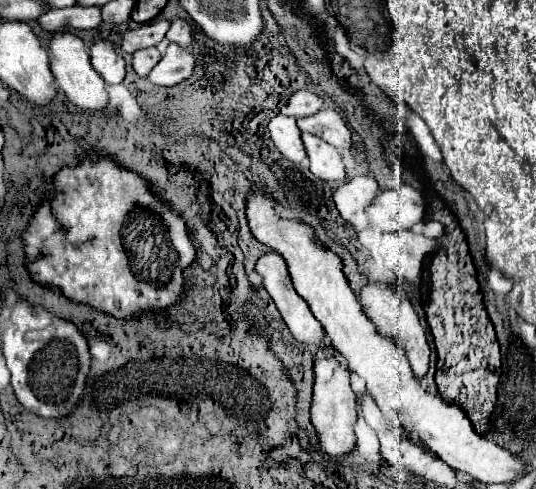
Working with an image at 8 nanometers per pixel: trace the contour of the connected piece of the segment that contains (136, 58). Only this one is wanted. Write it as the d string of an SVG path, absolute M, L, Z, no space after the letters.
M153 46L153 48L137 50L137 52L133 52L133 70L135 70L141 78L145 78L159 60L161 60L161 54L159 54L159 50L157 50L155 46Z

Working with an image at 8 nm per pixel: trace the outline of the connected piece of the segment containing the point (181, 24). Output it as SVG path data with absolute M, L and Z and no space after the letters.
M175 18L175 20L171 22L171 28L169 28L169 32L167 32L165 38L167 38L169 42L179 44L181 48L189 48L191 42L193 42L191 28L189 28L189 24L187 24L185 20L181 20L181 18Z

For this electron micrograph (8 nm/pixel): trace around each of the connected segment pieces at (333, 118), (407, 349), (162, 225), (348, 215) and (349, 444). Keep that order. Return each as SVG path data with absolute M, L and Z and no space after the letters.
M323 108L321 112L317 112L313 116L297 120L297 124L303 132L315 134L339 150L349 150L353 146L351 130L349 130L347 122L333 108Z
M375 284L375 286L365 286L361 290L361 298L359 298L365 314L373 320L375 328L381 332L381 336L387 336L391 340L395 340L397 348L401 348L407 358L409 358L409 364L411 364L411 370L413 374L417 376L417 380L425 380L425 374L427 374L427 368L429 368L429 344L427 344L427 338L425 338L425 330L409 302L409 296L407 292L399 290L395 292L393 288L389 288L387 284Z
M99 158L97 162L91 162L91 160L83 160L77 168L63 168L57 176L55 176L55 188L57 192L51 196L51 202L45 202L39 206L39 210L35 212L27 232L23 234L23 242L25 242L25 252L27 252L27 268L33 276L33 280L39 280L41 284L53 284L57 286L59 290L63 290L63 294L69 298L69 300L75 300L75 302L83 302L83 304L89 304L93 308L99 308L115 318L139 318L141 312L147 312L149 308L155 308L155 310L161 310L161 308L169 308L171 304L177 304L183 296L183 270L195 260L195 246L187 234L187 228L185 228L185 222L179 214L175 214L165 202L161 202L151 190L149 190L149 184L145 178L137 176L135 172L131 170L125 170L125 168L119 168L113 160L109 158Z
M355 176L335 190L333 200L341 218L359 230L365 224L365 210L373 204L377 192L379 186L373 176Z
M333 348L317 352L315 360L315 384L313 384L313 402L311 402L311 424L317 432L319 448L329 458L343 458L351 454L357 446L355 424L357 424L357 396L349 384L349 366L347 360L337 360Z

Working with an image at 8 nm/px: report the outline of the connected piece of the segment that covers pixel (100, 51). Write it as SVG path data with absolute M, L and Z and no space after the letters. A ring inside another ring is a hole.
M99 40L89 50L91 66L101 74L107 84L119 84L125 78L125 60L115 52L113 44Z

